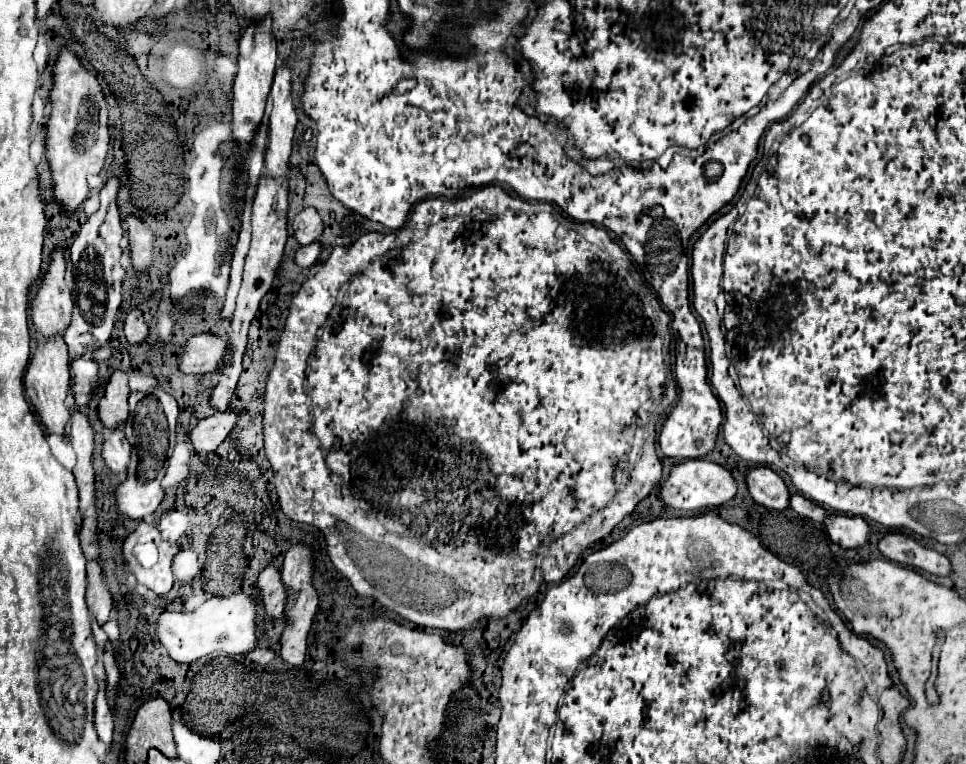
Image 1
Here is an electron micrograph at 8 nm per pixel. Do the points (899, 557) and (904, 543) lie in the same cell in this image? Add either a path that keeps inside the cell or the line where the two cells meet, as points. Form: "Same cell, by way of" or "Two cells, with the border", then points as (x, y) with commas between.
Same cell, by way of (895, 553)

